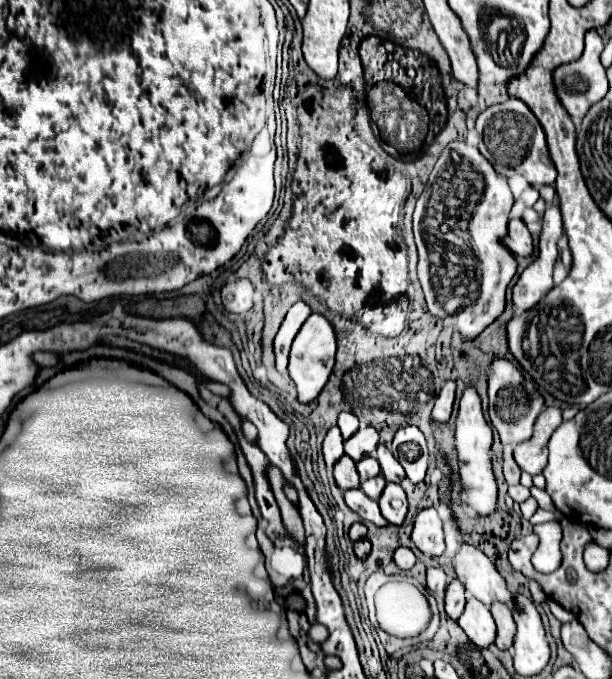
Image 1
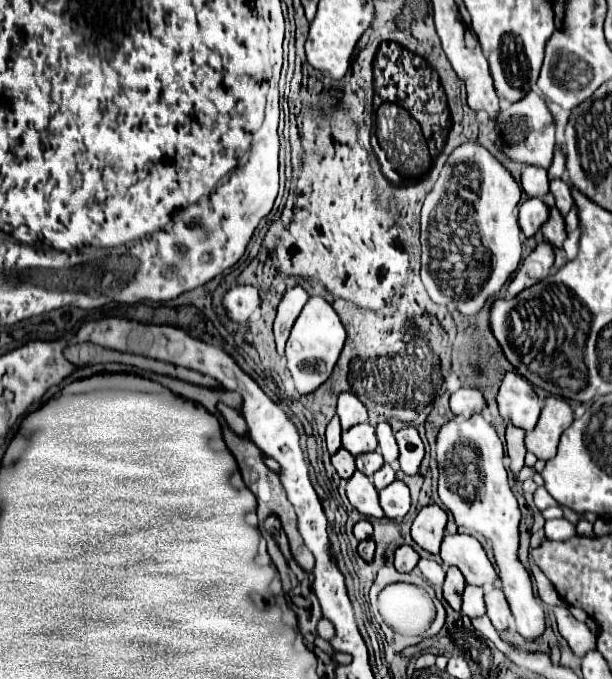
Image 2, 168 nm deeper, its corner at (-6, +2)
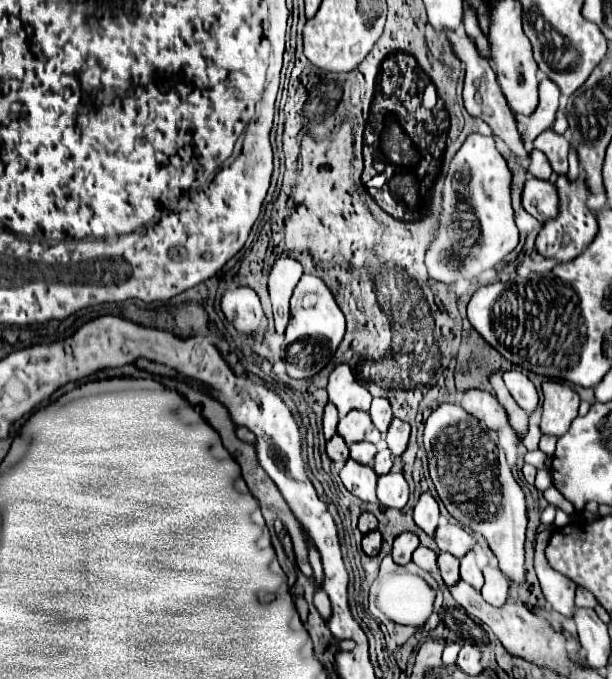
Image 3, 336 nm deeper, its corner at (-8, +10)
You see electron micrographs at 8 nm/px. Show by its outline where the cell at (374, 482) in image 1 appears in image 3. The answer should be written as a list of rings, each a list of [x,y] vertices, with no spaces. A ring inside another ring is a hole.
[[[388,448],[380,450],[380,452],[374,456],[372,468],[374,468],[374,472],[376,472],[376,474],[380,474],[380,476],[390,472],[390,468],[392,468],[392,454],[390,454],[390,450],[388,450]]]

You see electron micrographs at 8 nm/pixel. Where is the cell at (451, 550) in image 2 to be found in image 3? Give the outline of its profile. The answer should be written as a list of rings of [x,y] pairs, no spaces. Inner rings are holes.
[[[440,524],[434,532],[434,540],[442,552],[450,552],[456,558],[462,558],[474,542],[474,538],[458,524]]]

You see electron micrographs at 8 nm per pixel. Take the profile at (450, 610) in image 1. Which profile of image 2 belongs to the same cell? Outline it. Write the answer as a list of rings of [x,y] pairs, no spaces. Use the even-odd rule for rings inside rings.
[[[450,568],[446,574],[446,580],[444,580],[444,598],[454,610],[460,610],[460,606],[462,606],[464,586],[466,586],[466,582],[464,582],[462,572],[456,568]]]

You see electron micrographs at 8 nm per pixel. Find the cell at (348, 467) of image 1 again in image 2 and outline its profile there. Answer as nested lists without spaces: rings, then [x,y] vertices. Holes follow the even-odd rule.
[[[340,448],[340,450],[332,456],[332,464],[334,464],[334,468],[336,468],[338,476],[340,476],[340,478],[344,478],[344,480],[352,478],[352,474],[356,472],[354,456],[352,456],[348,450],[344,450],[344,448]]]

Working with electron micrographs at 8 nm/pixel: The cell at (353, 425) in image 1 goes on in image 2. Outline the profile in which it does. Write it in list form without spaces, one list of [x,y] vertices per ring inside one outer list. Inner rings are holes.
[[[344,392],[344,394],[338,396],[338,408],[336,408],[336,412],[340,416],[342,430],[350,430],[352,426],[368,420],[364,404],[352,392]]]

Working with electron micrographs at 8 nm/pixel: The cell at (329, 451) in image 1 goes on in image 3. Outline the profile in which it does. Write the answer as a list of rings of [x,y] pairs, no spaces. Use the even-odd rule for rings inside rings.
[[[332,402],[326,404],[324,408],[324,420],[322,420],[322,432],[324,432],[324,438],[330,440],[336,432],[336,424],[338,424],[338,412],[336,412],[336,406]]]

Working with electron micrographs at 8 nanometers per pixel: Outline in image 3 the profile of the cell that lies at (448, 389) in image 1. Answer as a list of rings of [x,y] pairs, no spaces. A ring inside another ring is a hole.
[[[470,390],[462,396],[462,408],[472,414],[474,418],[478,418],[480,422],[484,422],[490,430],[498,432],[500,428],[510,426],[508,424],[508,416],[506,410],[498,404],[498,400],[490,394],[490,392],[482,392],[482,390]]]

